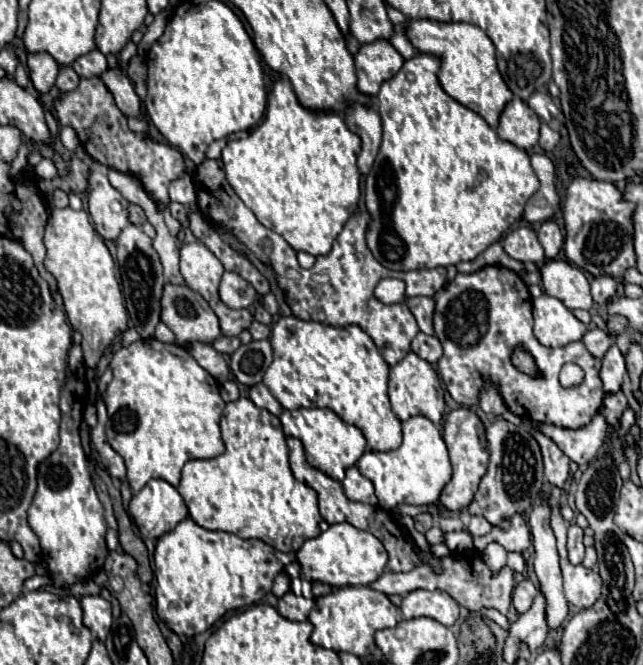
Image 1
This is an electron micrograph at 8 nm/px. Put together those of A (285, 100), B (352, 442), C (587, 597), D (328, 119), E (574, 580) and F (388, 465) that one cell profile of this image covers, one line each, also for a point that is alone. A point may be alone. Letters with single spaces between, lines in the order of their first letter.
A D
B
C E
F

